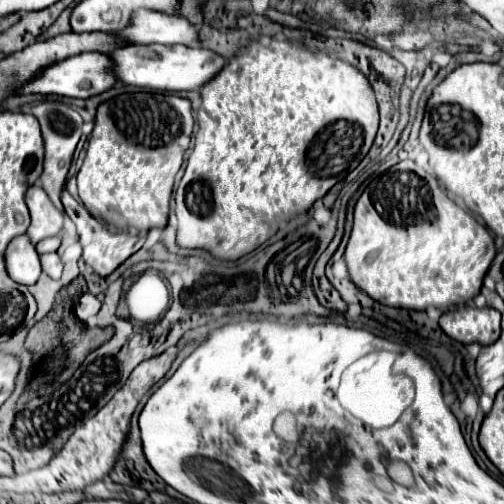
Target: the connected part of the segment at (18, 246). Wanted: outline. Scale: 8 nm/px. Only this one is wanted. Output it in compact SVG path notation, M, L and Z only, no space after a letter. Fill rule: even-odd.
M26 234L16 236L8 244L8 248L4 252L4 262L6 262L8 276L18 284L30 286L38 280L38 276L42 272L40 256Z

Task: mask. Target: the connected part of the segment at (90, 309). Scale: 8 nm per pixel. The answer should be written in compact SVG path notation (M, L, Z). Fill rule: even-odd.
M86 292L86 294L80 298L78 306L76 306L76 316L78 316L78 320L82 320L82 322L92 320L92 318L98 314L100 304L102 304L102 302L100 302L96 296L92 296L90 292Z

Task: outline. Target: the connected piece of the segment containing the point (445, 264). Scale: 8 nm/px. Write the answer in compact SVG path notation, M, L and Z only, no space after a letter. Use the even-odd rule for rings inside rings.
M402 160L398 162L396 166L392 166L388 172L384 172L380 178L372 180L366 190L362 192L362 196L358 198L356 202L356 210L354 210L354 226L352 226L352 234L350 234L350 242L346 246L346 252L344 252L344 258L346 258L346 266L348 266L348 274L352 278L352 282L362 288L372 300L380 302L380 304L386 304L386 306L394 306L394 308L406 308L406 310L426 310L428 306L434 306L434 308L448 308L448 306L454 306L454 304L466 304L470 302L482 288L482 280L492 264L496 256L496 248L494 248L494 240L490 236L490 232L478 224L466 210L462 210L460 206L456 206L436 184L436 178L430 176L424 168L420 168L416 162L412 160Z

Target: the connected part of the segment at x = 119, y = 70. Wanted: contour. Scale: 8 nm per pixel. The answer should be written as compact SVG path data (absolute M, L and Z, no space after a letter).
M132 44L116 50L112 54L112 60L116 64L114 72L124 84L152 88L152 90L166 90L166 92L200 90L226 66L226 58L222 58L220 54L206 48L188 48L182 44L176 44L176 46Z

